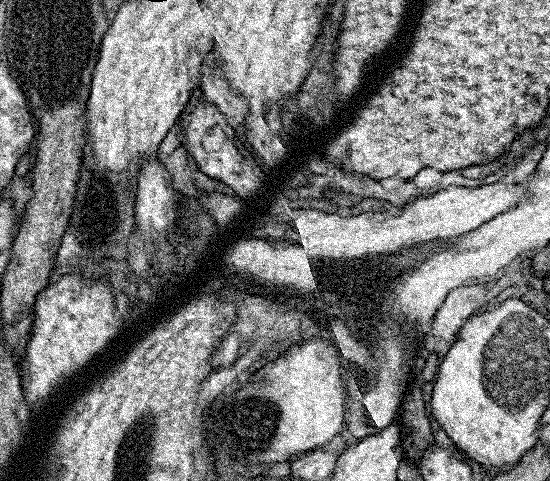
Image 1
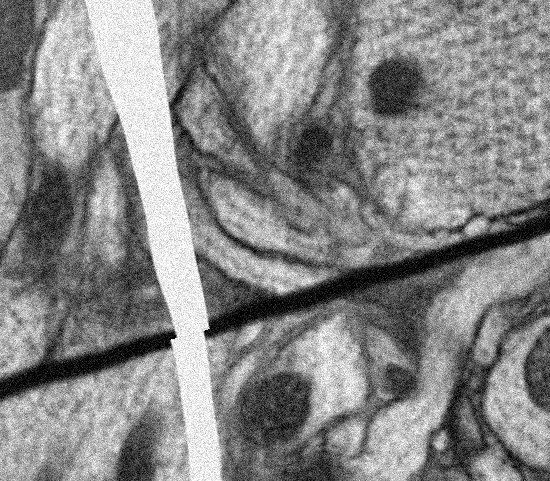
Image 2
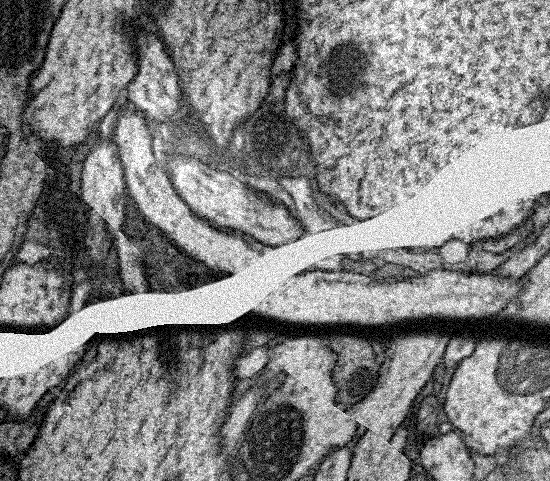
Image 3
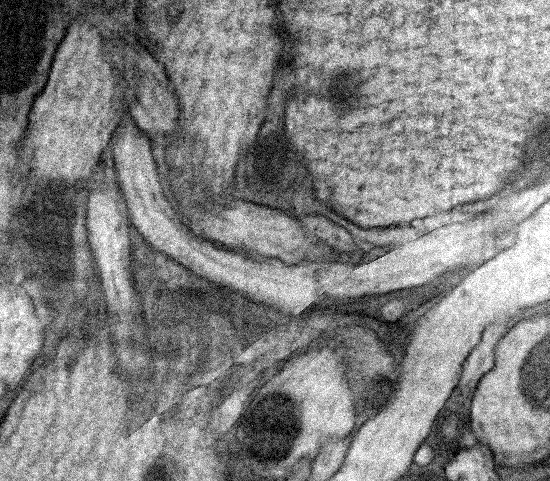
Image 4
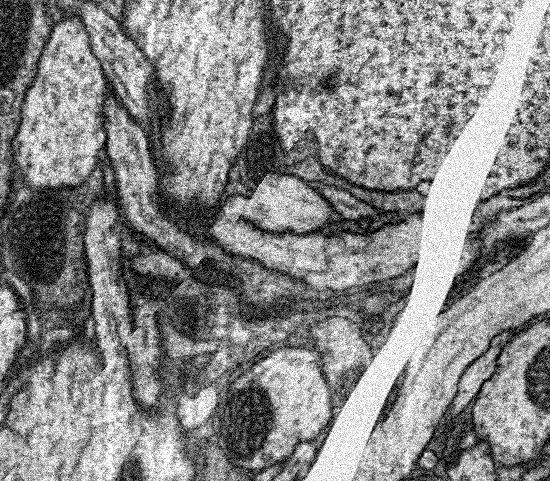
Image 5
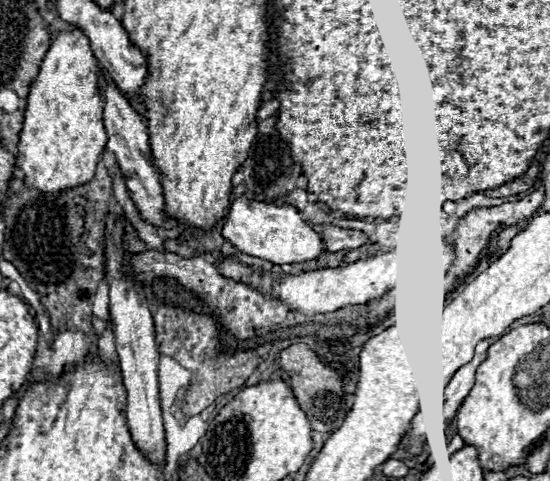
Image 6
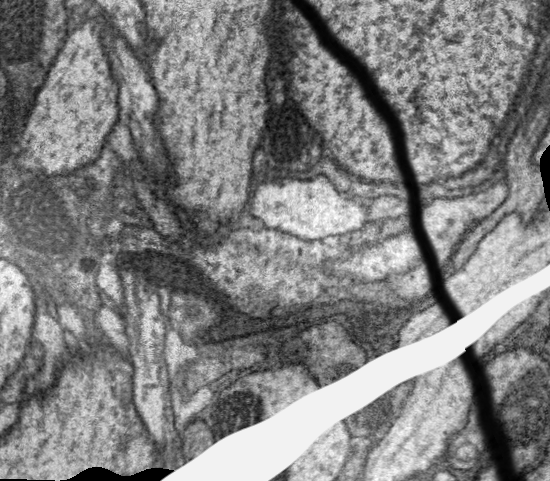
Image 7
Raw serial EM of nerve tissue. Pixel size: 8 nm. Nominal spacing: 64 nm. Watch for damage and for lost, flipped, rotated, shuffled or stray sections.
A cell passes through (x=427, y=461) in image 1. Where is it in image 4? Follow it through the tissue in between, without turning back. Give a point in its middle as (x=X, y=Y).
(x=474, y=471)

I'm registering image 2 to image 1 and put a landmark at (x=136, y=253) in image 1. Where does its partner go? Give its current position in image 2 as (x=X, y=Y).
(x=84, y=246)

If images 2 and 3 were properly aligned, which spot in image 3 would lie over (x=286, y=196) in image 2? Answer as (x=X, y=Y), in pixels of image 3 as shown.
(x=243, y=175)

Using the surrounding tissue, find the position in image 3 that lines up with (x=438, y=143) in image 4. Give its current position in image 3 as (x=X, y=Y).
(x=434, y=119)

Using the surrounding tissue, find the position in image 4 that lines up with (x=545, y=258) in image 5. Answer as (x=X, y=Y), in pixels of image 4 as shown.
(x=531, y=250)

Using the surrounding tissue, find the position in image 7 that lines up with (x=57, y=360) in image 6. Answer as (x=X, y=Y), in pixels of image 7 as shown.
(x=58, y=328)

